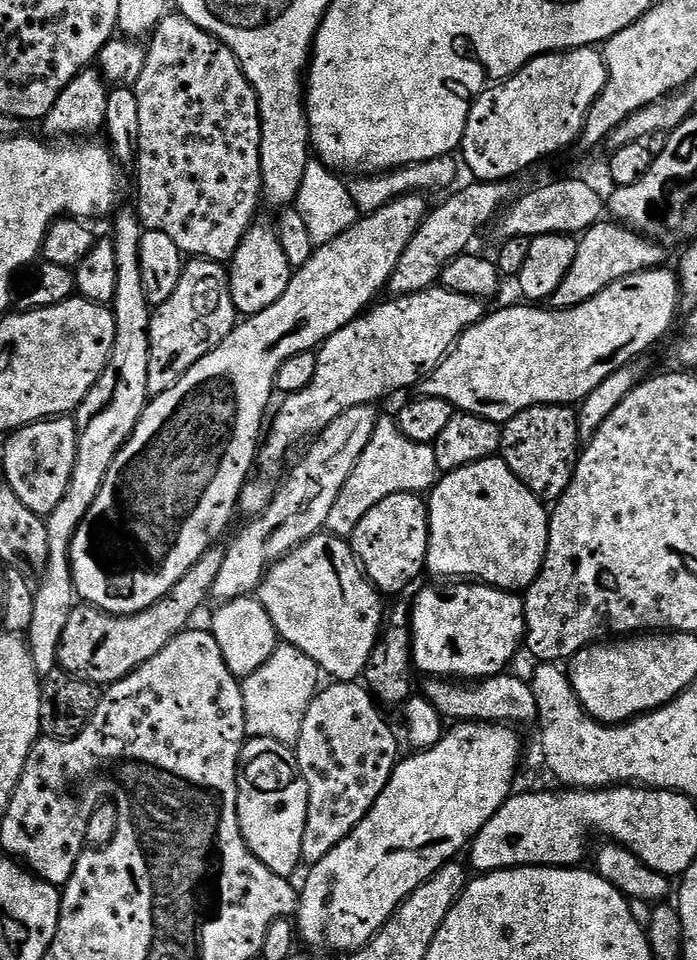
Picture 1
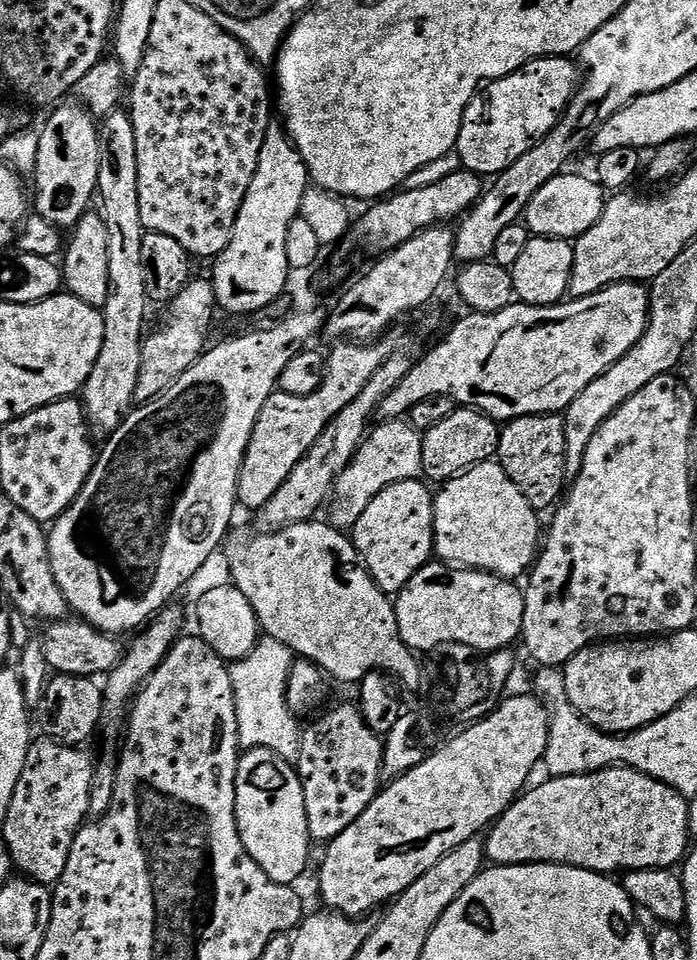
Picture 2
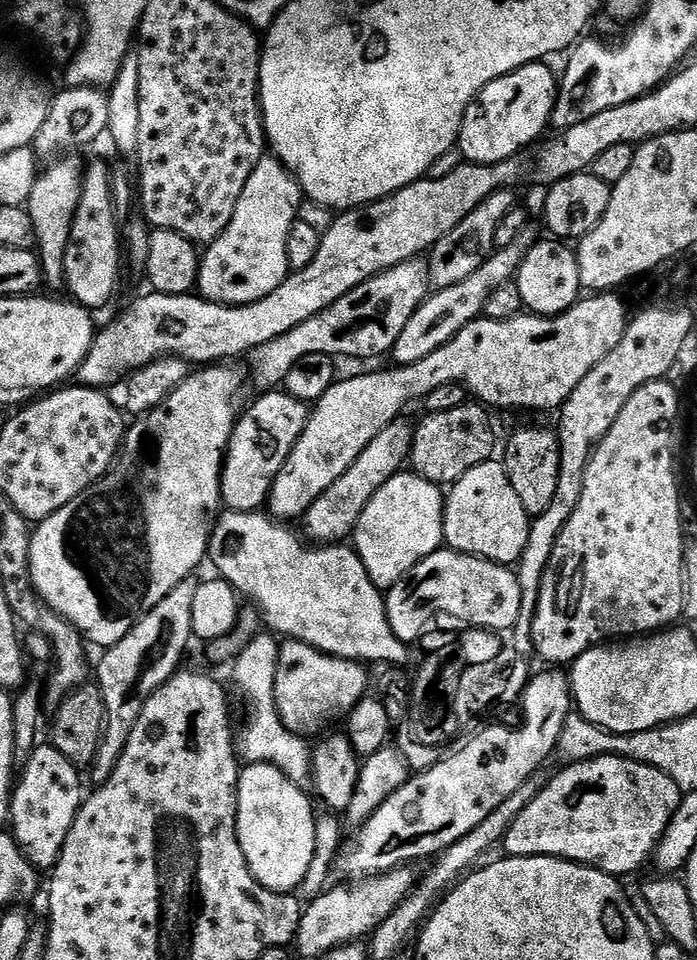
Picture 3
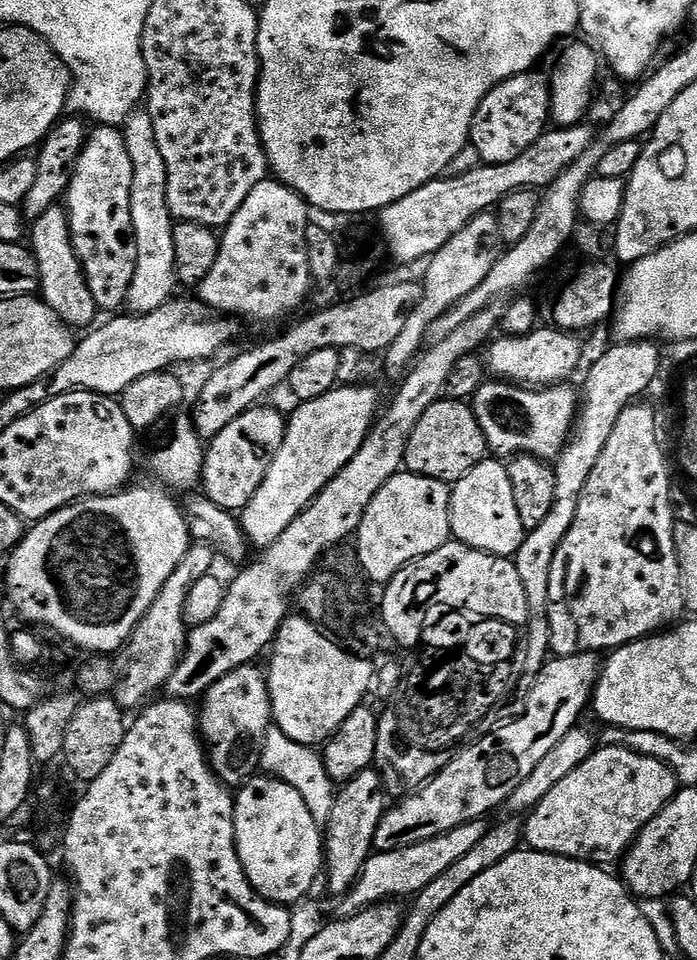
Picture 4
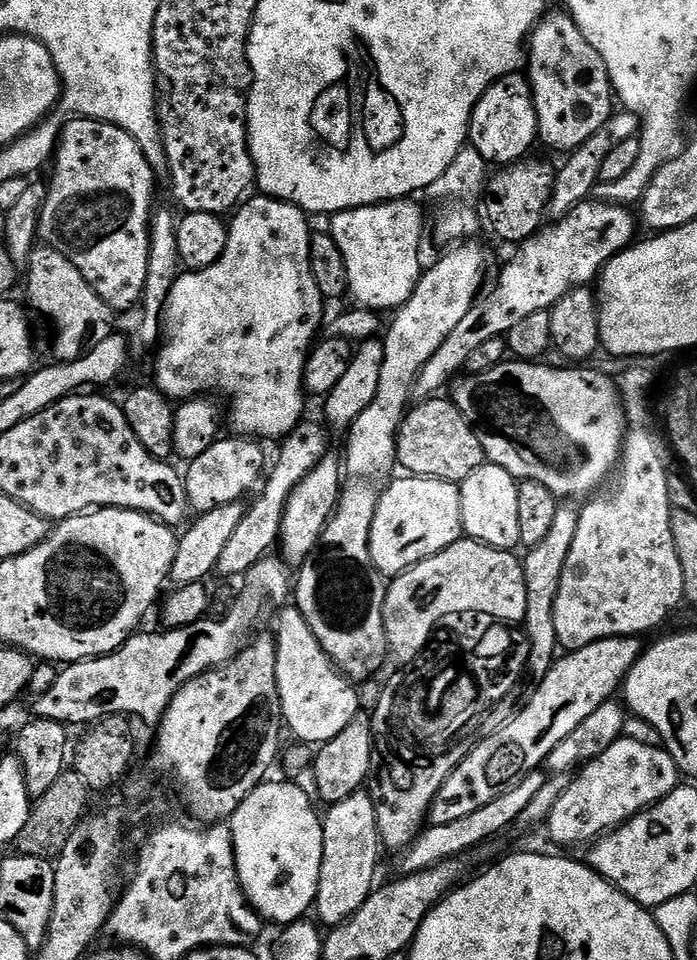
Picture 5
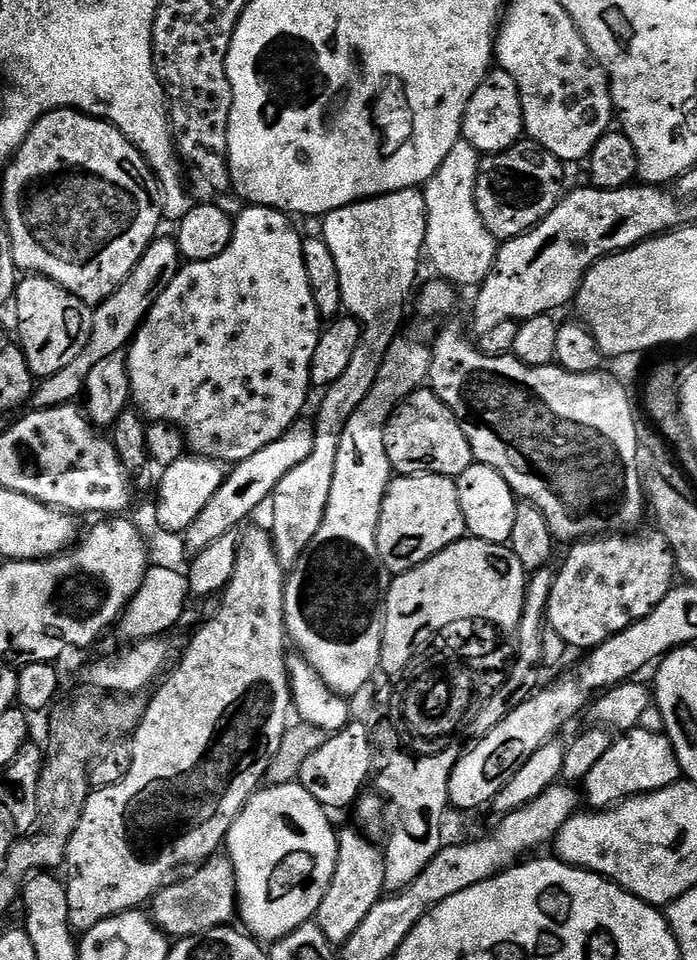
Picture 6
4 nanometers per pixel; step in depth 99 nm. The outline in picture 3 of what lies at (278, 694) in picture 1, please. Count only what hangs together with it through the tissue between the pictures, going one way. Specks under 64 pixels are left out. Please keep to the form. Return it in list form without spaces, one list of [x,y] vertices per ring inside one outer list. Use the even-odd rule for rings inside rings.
[[[267,635],[253,636],[230,668],[233,678],[236,679],[236,688],[244,695],[244,704],[248,707],[244,729],[241,732],[239,729],[238,732],[238,756],[245,765],[278,766],[278,770],[282,770],[282,774],[286,774],[290,782],[304,786],[309,783],[312,774],[310,744],[305,737],[296,736],[287,729],[276,708],[275,675],[278,674],[281,641],[275,635]]]

